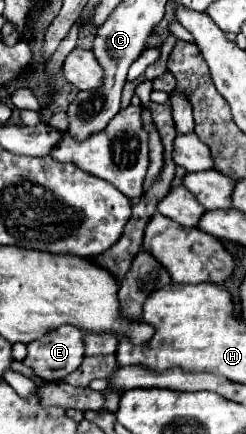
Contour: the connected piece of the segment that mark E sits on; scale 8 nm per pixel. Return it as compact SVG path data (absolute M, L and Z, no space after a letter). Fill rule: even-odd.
M60 325L28 345L24 363L44 381L60 381L76 371L82 359L84 343L80 329L74 325Z

